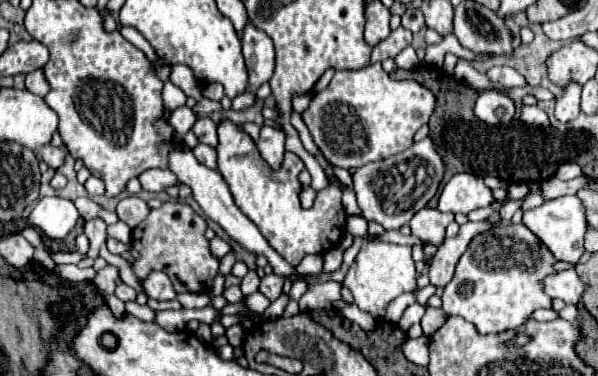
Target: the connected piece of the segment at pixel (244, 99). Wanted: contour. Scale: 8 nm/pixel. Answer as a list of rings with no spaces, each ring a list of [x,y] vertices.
[[[247,88],[245,94],[239,94],[235,100],[233,100],[233,110],[247,110],[255,104],[255,94]]]

